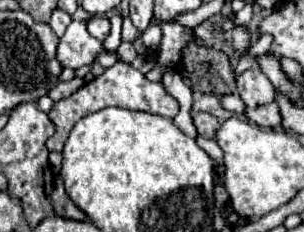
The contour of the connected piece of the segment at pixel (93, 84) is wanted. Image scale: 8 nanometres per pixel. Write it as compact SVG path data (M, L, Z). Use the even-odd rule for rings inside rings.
M117 61L113 67L105 69L103 75L85 83L77 93L73 93L71 97L61 99L53 105L53 109L49 111L49 119L55 125L55 135L47 139L47 149L49 151L63 151L63 145L65 145L71 129L75 127L75 123L79 119L83 119L85 115L95 113L95 111L105 109L105 107L123 107L123 109L133 109L133 111L155 113L161 117L175 117L179 113L177 99L165 91L163 83L153 83L143 73L133 69L131 65Z

